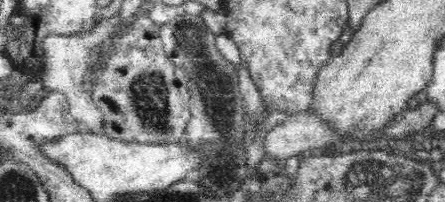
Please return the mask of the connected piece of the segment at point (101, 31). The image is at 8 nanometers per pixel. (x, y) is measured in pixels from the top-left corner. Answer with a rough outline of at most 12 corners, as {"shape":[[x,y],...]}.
{"shape":[[100,20],[93,32],[43,40],[45,92],[65,95],[86,132],[105,135],[103,113],[85,84],[92,51],[124,22]]}

